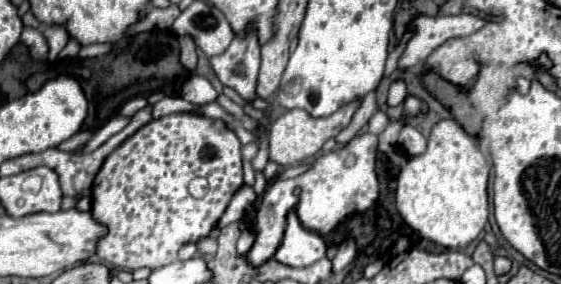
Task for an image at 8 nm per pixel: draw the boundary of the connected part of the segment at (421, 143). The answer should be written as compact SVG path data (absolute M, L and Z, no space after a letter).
M405 125L399 133L399 145L409 153L409 155L419 155L427 147L427 139L411 125Z

